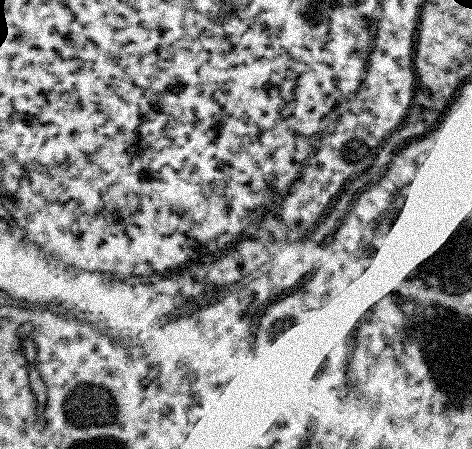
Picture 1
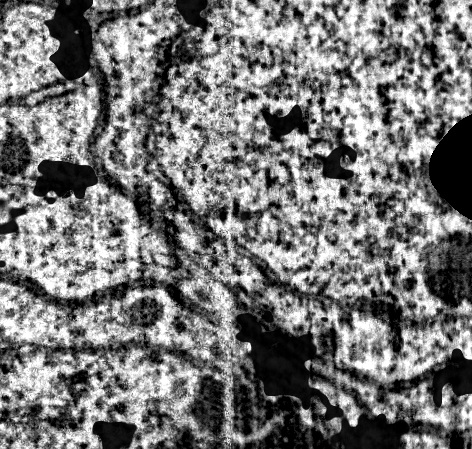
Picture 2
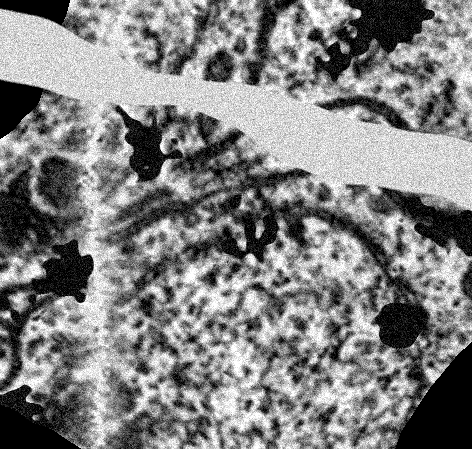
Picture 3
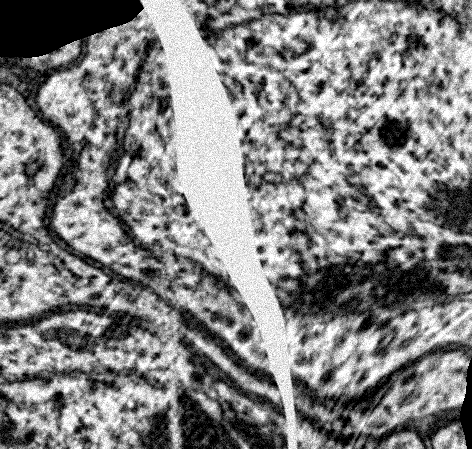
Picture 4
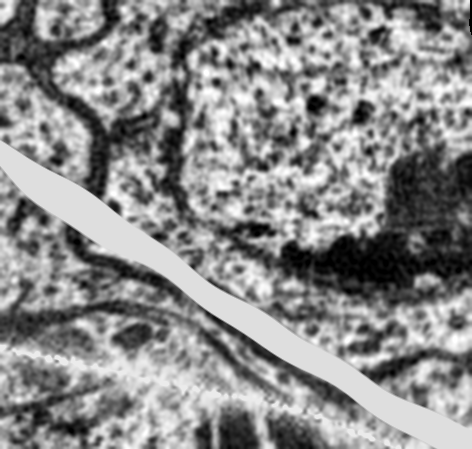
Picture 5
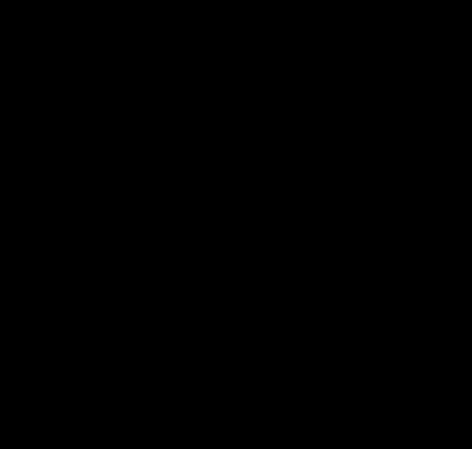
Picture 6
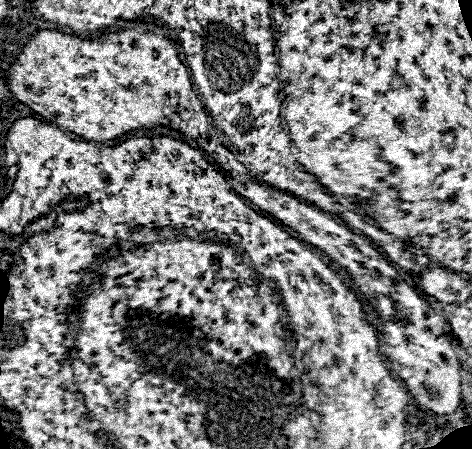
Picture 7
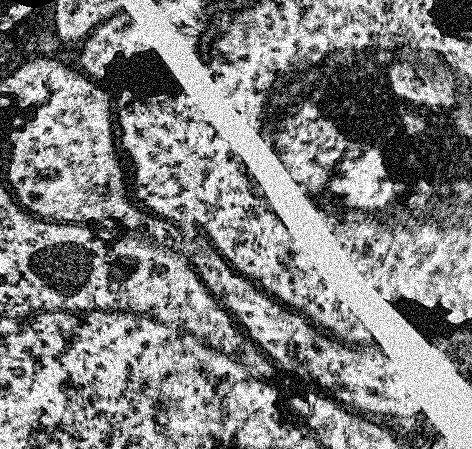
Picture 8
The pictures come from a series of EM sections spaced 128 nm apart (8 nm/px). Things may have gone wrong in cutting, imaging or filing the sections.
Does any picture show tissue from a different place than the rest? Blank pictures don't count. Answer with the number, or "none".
none

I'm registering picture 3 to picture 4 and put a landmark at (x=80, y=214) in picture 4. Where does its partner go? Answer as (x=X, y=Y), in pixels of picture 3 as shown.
(x=332, y=199)

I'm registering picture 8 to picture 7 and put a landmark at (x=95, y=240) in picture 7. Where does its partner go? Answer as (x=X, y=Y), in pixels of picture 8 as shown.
(x=232, y=66)

